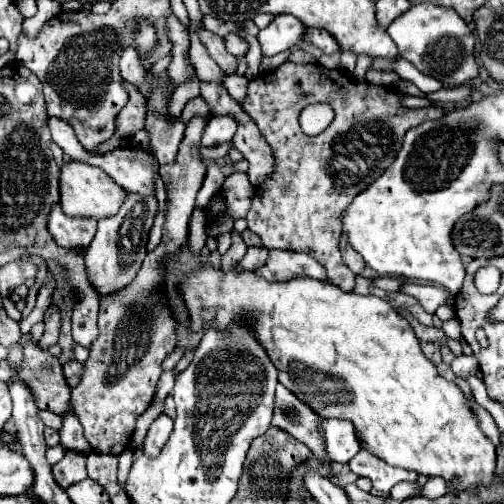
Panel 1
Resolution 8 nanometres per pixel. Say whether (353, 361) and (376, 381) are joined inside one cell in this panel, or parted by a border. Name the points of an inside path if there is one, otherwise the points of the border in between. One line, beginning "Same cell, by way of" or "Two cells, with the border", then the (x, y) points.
Same cell, by way of (369, 362)

